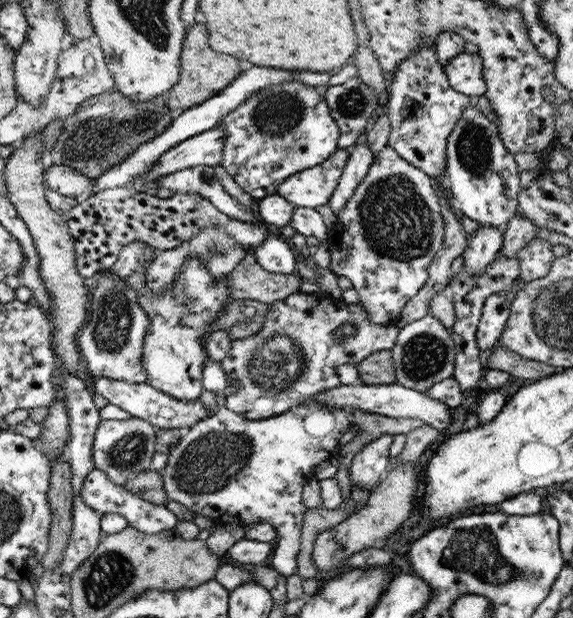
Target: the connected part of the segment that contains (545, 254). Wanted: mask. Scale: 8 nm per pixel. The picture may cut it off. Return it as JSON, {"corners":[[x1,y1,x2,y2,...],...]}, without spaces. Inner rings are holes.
{"corners":[[534,237,527,247,517,252,516,258,520,263,520,275,516,277,523,285,545,277,556,258,552,252,552,245,547,240]]}

